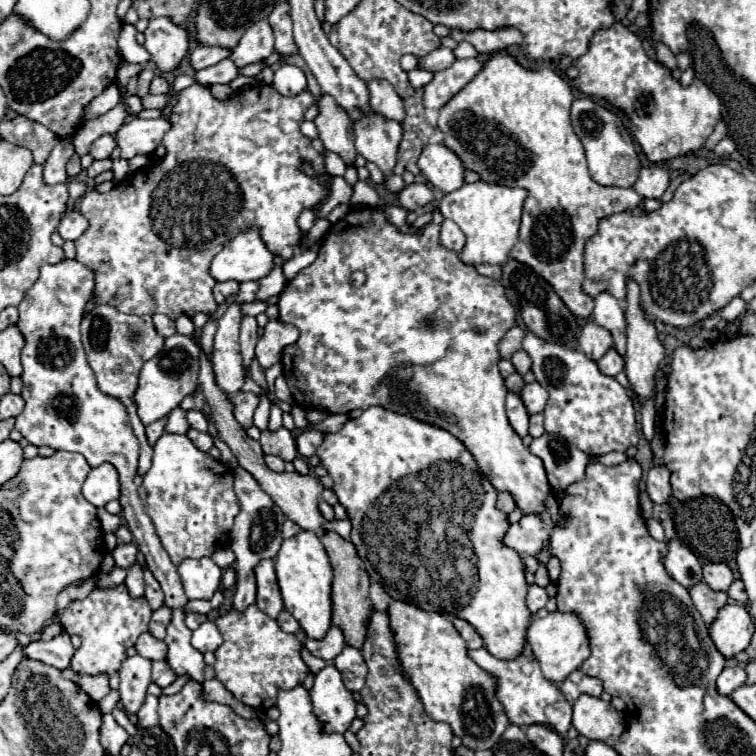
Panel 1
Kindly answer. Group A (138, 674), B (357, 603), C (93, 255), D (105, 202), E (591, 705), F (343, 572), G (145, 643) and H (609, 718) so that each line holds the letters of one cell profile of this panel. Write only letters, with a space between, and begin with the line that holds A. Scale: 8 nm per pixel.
A
B F
C D
E H
G

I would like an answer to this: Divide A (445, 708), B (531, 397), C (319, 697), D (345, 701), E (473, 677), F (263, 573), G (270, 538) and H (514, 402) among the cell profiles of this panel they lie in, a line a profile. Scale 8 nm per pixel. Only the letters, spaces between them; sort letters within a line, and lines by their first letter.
A E
B
C D
F
G
H

